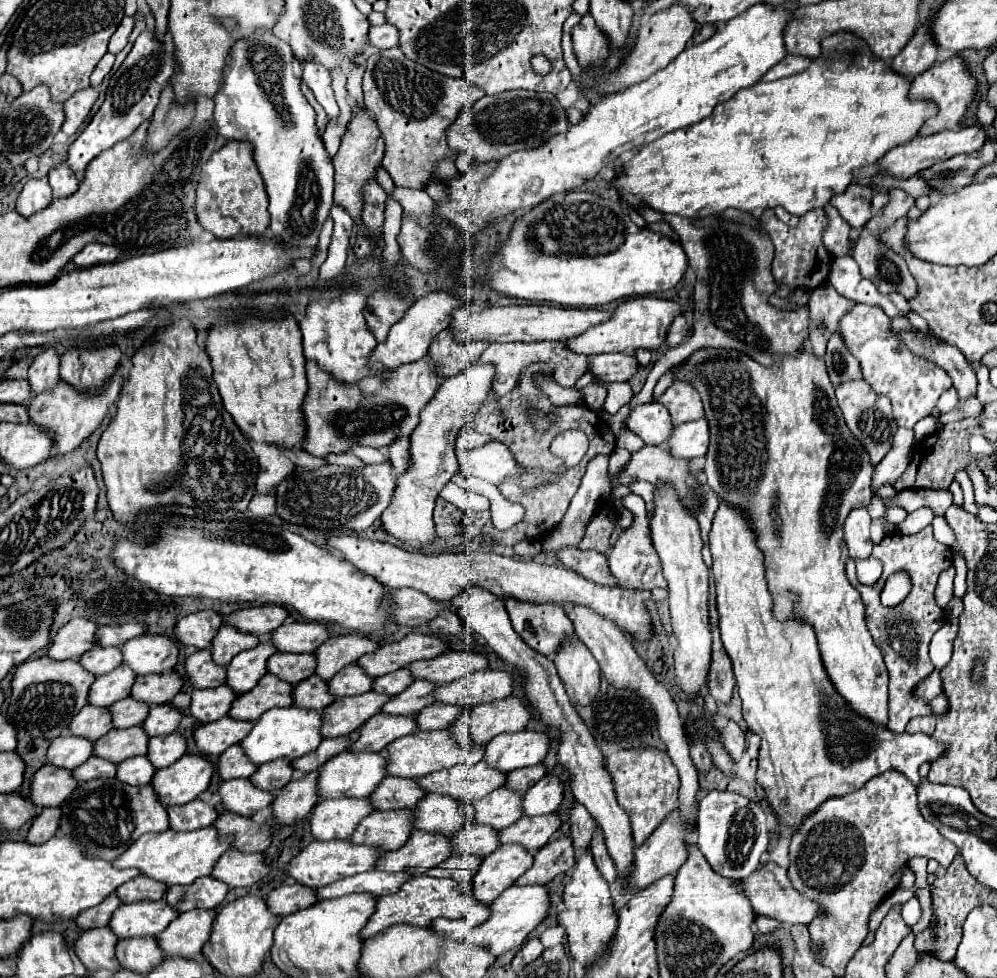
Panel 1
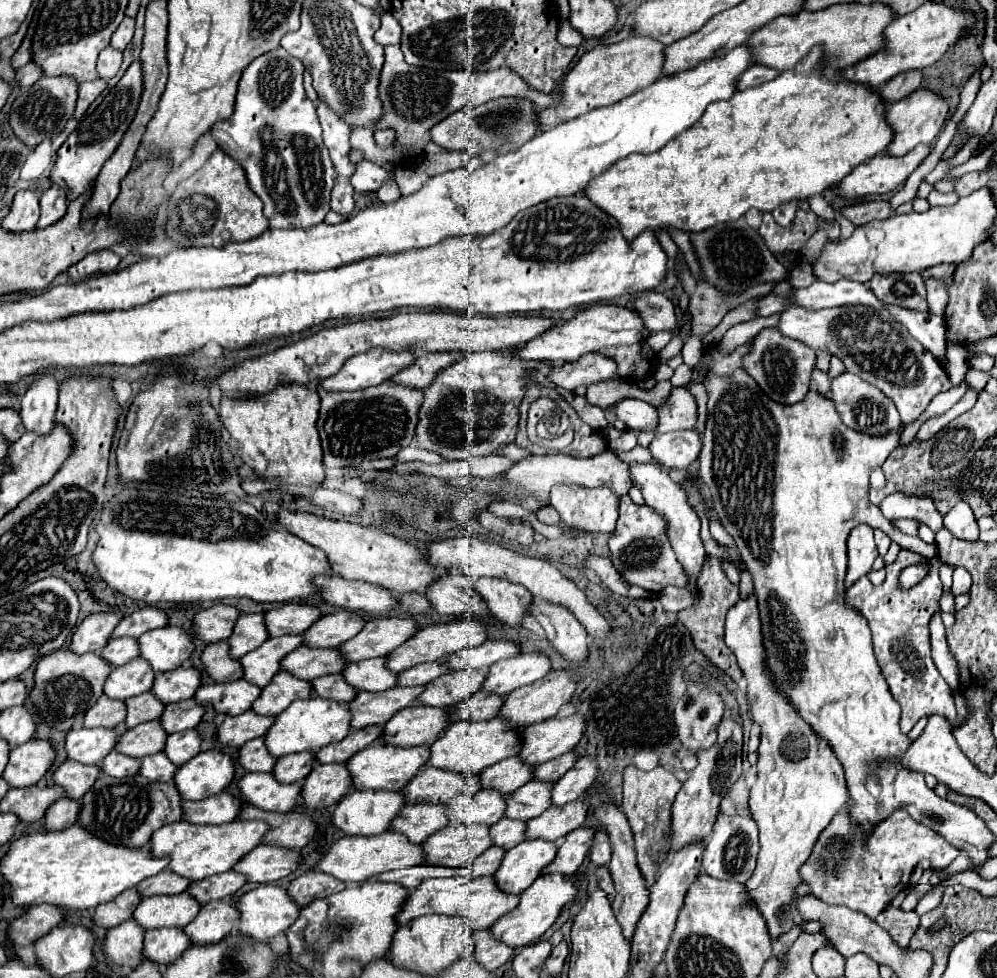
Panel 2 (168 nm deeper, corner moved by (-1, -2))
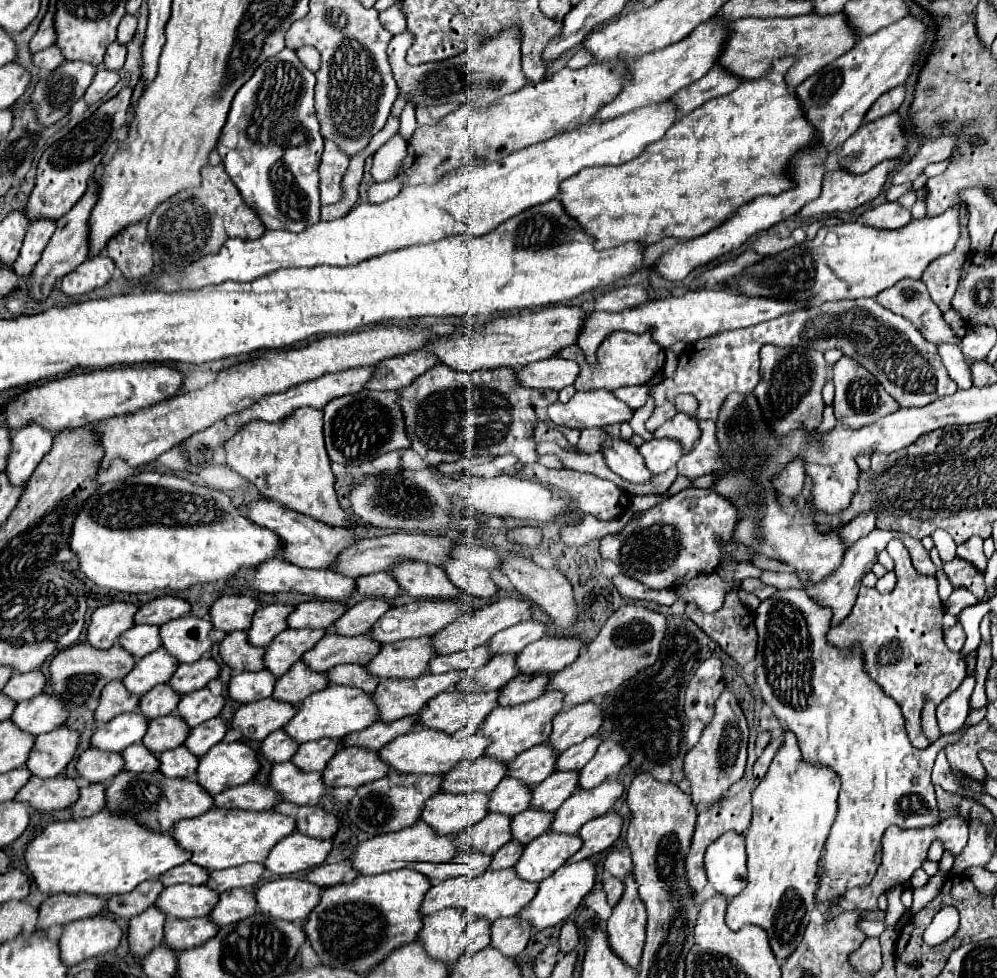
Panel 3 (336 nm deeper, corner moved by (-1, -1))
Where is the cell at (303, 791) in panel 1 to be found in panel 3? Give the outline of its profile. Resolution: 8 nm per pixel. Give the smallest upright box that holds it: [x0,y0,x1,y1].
[324,746,390,788]

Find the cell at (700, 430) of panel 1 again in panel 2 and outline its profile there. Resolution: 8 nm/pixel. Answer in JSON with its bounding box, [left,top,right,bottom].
[650,429,702,469]

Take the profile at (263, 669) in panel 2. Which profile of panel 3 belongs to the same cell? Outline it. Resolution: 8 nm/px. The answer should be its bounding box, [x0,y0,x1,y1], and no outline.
[264,628,324,676]

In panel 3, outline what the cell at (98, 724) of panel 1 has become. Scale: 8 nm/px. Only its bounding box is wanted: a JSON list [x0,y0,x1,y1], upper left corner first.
[96,680,140,724]

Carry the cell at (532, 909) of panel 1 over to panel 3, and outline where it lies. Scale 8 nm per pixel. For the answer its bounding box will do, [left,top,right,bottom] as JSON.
[518,860,596,930]

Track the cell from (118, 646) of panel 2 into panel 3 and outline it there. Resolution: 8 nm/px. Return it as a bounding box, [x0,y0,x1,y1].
[118,624,162,660]

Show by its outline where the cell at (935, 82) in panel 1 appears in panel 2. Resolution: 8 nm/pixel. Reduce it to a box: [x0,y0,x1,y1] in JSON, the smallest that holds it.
[886,87,950,157]

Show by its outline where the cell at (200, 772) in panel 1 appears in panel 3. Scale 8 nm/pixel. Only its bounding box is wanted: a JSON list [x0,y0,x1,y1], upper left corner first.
[198,742,258,796]

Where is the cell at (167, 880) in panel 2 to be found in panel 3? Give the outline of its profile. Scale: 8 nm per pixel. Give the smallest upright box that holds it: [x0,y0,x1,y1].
[160,862,210,886]

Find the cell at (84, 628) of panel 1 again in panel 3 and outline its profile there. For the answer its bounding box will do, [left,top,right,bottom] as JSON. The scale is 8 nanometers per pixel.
[88,602,138,648]

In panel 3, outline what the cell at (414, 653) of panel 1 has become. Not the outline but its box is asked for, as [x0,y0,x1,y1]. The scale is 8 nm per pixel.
[434,596,532,654]

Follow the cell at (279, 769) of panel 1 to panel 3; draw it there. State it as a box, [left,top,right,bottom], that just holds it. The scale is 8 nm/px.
[292,738,342,772]

